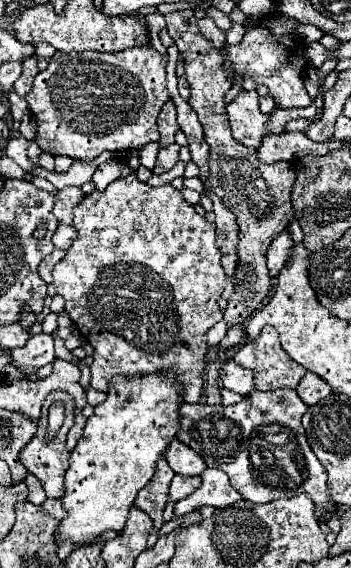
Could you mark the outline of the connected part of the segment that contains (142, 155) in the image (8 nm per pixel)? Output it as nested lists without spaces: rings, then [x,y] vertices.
[[[149,143],[149,145],[145,145],[145,147],[137,149],[137,151],[129,151],[129,157],[131,157],[131,153],[137,153],[139,163],[141,163],[143,167],[147,167],[147,169],[153,169],[153,167],[155,167],[155,159],[157,159],[159,149],[161,149],[159,143]]]

